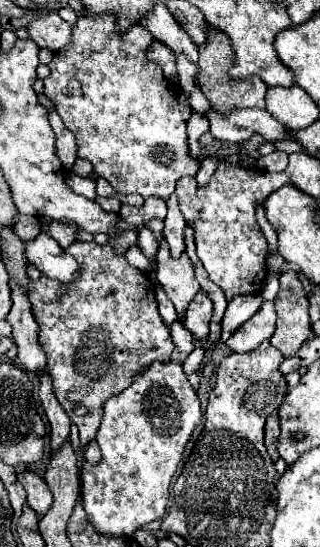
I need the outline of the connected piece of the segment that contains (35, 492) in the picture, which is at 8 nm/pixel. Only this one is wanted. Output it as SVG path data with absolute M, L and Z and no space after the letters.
M30 470L18 474L18 480L22 482L24 490L28 492L28 504L38 512L38 516L44 516L50 502L52 502L52 494L50 494L46 482L38 474L34 474Z

